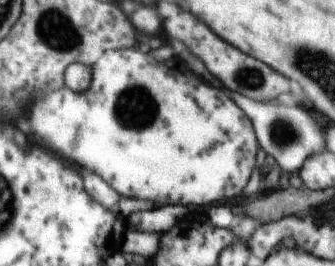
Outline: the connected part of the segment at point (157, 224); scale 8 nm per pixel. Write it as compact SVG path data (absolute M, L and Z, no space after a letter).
M164 206L161 208L143 211L141 213L131 213L126 218L129 225L140 233L161 232L169 229L185 213L185 206Z

